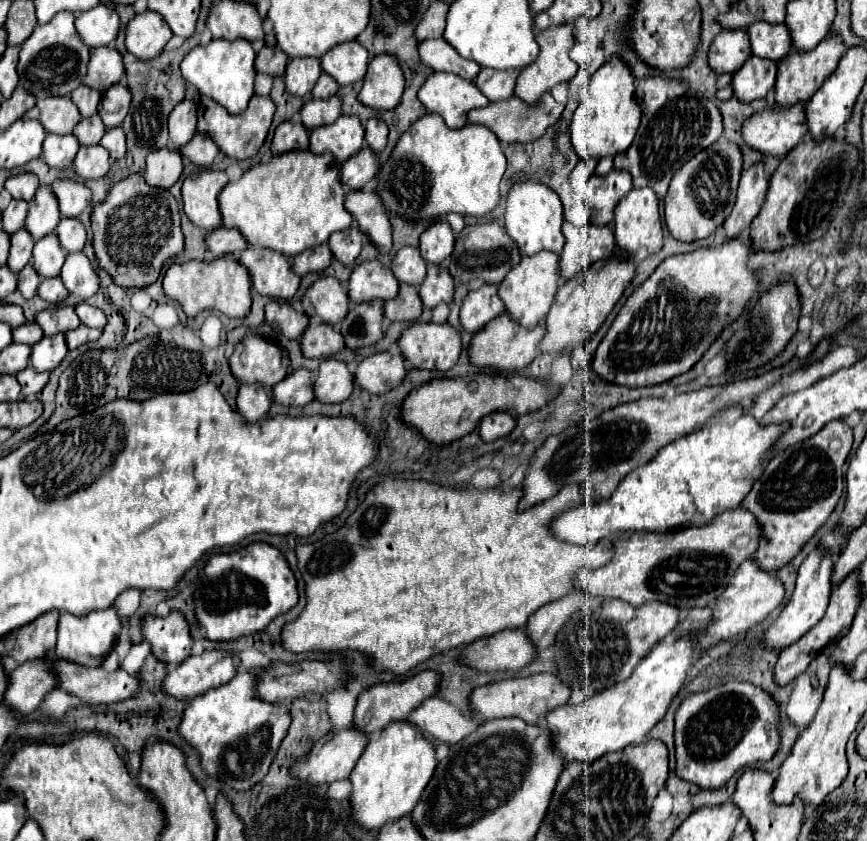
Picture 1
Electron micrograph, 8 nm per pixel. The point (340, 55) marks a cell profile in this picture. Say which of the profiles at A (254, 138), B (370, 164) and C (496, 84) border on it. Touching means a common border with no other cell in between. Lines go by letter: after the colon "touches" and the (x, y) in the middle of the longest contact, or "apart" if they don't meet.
A: apart
B: apart
C: apart

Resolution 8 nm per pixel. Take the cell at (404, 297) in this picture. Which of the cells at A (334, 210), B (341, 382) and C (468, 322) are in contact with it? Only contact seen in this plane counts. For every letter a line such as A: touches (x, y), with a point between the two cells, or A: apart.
A: apart
B: apart
C: apart

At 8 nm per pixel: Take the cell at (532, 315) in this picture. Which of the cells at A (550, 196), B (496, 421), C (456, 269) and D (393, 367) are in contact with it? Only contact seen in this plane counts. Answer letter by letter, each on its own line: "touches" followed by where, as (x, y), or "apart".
A: touches (543, 250)
B: apart
C: touches (510, 269)
D: apart

